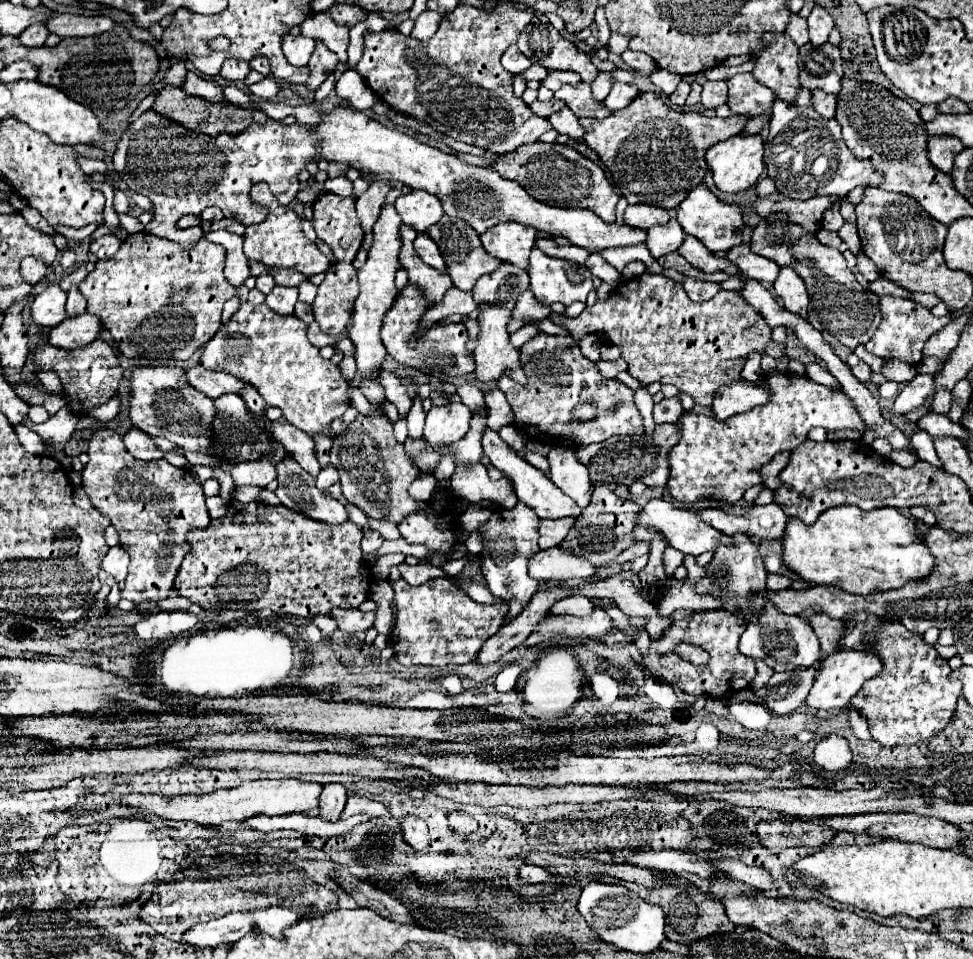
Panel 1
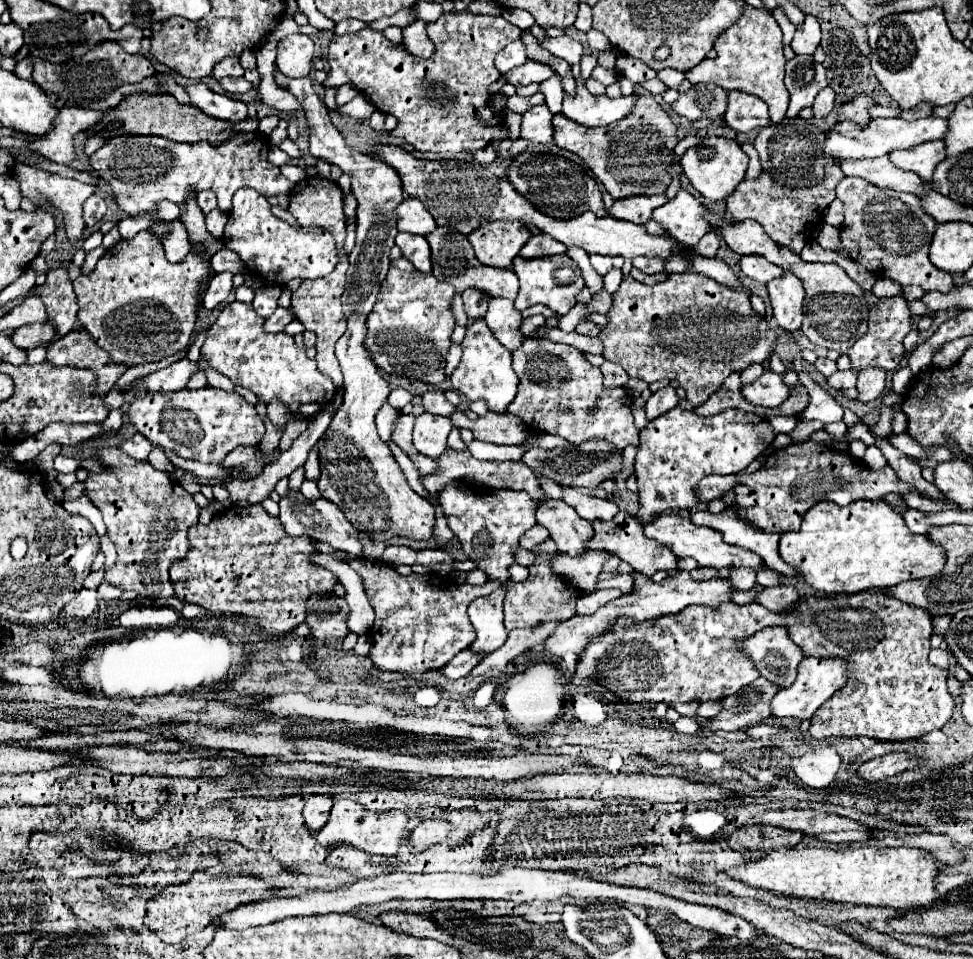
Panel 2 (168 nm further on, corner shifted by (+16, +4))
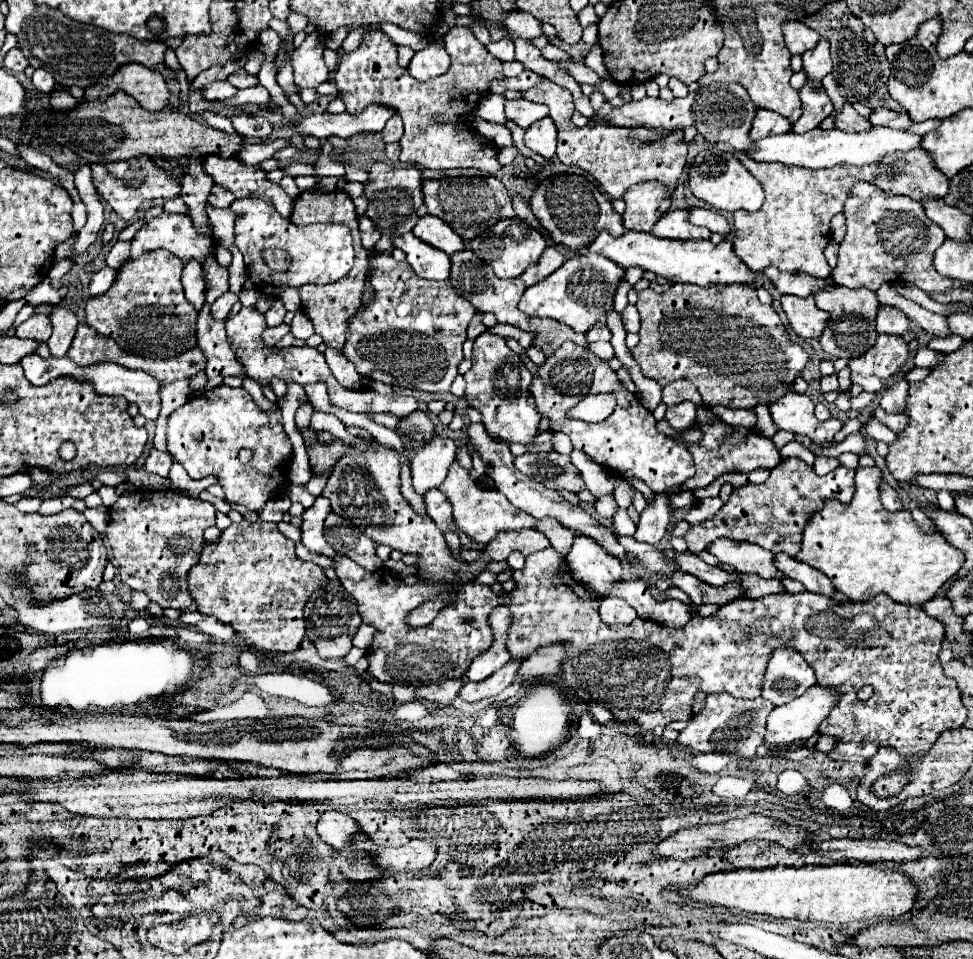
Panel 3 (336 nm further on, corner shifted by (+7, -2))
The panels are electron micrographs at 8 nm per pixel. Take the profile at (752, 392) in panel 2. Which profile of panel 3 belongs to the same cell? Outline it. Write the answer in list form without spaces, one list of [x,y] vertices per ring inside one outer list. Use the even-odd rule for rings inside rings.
[[[787,392],[781,400],[773,402],[769,406],[773,422],[777,428],[801,434],[811,438],[817,444],[833,442],[833,436],[841,430],[841,422],[831,418],[827,422],[819,422],[813,414],[815,404],[807,394],[797,394],[797,392]]]

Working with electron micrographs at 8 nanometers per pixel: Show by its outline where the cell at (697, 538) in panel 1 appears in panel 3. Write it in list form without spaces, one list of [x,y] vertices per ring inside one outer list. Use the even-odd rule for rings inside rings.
[[[721,538],[709,546],[709,552],[717,556],[723,564],[735,566],[737,572],[757,574],[761,578],[777,578],[777,580],[785,578],[785,574],[779,572],[775,566],[775,554],[769,550],[763,550],[757,544],[733,542],[733,540]]]

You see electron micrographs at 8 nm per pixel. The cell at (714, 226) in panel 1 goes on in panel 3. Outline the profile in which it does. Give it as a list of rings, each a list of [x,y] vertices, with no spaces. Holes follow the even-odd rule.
[[[689,210],[667,212],[665,216],[661,216],[661,220],[657,220],[651,234],[667,240],[707,240],[711,236],[707,228],[693,226],[687,218],[689,218]]]

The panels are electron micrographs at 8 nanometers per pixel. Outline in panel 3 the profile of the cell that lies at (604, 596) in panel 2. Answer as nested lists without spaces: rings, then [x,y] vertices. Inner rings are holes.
[[[607,596],[601,602],[601,620],[605,624],[629,624],[637,618],[635,610],[621,598]]]

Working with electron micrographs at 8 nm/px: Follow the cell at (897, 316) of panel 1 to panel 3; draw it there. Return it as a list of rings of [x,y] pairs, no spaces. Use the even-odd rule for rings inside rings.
[[[881,334],[863,356],[849,360],[851,382],[859,384],[865,392],[881,392],[901,370],[907,356],[909,348],[901,336]]]

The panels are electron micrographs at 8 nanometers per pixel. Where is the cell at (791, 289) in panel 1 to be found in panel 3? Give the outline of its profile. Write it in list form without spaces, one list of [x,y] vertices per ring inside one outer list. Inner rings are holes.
[[[781,296],[781,304],[791,328],[801,338],[819,338],[829,324],[829,314],[819,310],[813,298]]]

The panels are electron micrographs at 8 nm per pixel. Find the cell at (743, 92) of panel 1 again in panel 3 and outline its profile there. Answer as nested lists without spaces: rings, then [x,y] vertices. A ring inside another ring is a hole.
[[[757,110],[757,116],[753,120],[753,128],[751,128],[751,140],[761,140],[765,136],[773,136],[773,134],[785,134],[791,132],[793,124],[789,120],[785,120],[783,116],[779,116],[777,112],[771,110]]]

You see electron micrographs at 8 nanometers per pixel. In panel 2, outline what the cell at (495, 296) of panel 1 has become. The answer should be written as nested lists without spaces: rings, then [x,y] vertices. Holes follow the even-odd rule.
[[[468,288],[468,290],[462,292],[462,300],[464,300],[464,310],[470,318],[482,318],[486,314],[488,302],[492,298],[488,298],[488,294],[484,294],[482,290]]]

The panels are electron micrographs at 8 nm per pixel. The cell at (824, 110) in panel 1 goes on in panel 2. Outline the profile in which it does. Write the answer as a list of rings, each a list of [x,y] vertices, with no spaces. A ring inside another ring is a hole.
[[[826,86],[824,90],[820,90],[820,94],[816,96],[816,102],[812,104],[812,112],[814,112],[814,118],[824,118],[828,116],[832,110],[834,110],[834,90],[830,86]]]

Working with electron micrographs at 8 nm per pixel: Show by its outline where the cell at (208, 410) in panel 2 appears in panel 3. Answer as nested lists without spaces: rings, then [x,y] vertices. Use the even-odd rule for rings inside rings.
[[[217,386],[177,408],[167,422],[167,450],[191,478],[219,478],[227,502],[243,504],[253,512],[261,512],[265,502],[279,496],[277,490],[289,484],[285,466],[293,456],[293,446],[283,430],[281,412],[261,410],[243,388]],[[241,448],[249,448],[255,454],[249,464],[239,462],[237,454]]]

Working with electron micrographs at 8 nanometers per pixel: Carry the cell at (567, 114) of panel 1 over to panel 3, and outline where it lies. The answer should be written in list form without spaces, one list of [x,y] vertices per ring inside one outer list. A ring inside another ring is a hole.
[[[541,118],[527,128],[523,142],[531,152],[545,158],[553,158],[557,148],[557,130],[549,118]]]

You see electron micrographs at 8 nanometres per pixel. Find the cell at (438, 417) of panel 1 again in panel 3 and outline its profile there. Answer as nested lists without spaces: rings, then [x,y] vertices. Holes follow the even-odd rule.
[[[435,436],[427,442],[411,462],[411,478],[413,490],[417,494],[425,494],[433,488],[439,488],[449,472],[449,466],[455,460],[455,444],[449,438]]]

